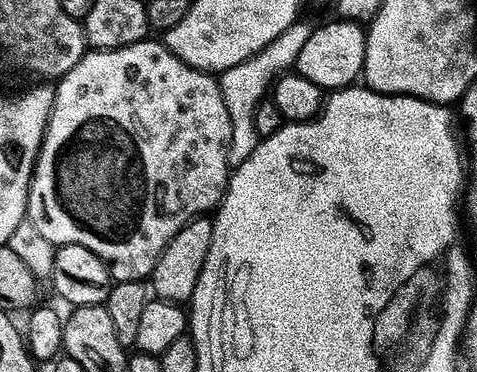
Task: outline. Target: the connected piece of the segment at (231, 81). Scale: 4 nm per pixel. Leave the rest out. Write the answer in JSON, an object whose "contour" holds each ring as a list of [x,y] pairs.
{"contour":[[[297,22],[282,37],[276,38],[263,52],[256,54],[251,60],[234,69],[228,69],[220,76],[222,93],[224,94],[224,106],[228,106],[228,114],[232,118],[232,142],[230,143],[230,167],[239,168],[258,149],[260,135],[258,136],[258,107],[262,99],[271,95],[276,81],[287,75],[295,67],[300,52],[312,38],[315,25]]]}

